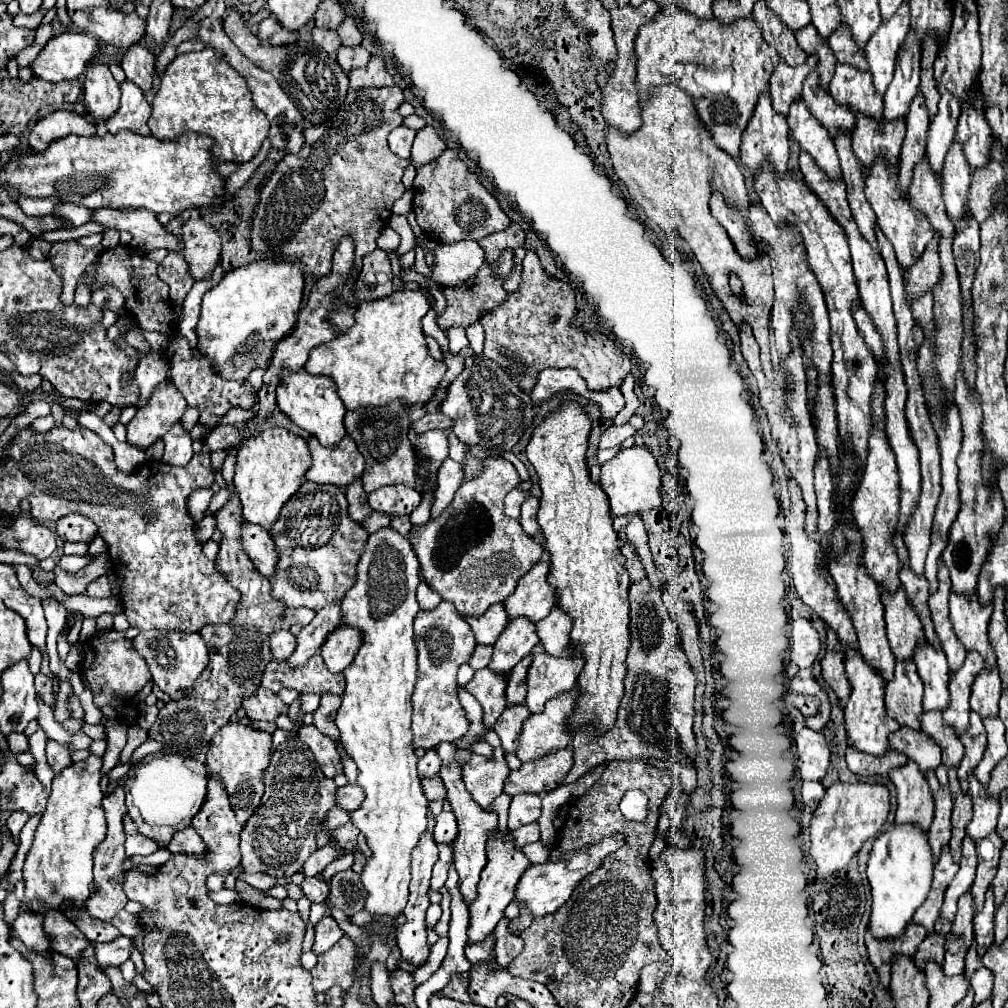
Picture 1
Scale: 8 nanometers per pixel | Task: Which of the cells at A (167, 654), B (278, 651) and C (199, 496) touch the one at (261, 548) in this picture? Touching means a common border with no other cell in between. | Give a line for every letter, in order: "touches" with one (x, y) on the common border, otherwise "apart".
A: apart
B: apart
C: apart

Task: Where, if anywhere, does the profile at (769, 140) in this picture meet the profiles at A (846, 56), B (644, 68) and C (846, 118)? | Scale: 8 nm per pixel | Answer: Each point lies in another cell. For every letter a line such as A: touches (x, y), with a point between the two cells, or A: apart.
A: apart
B: touches (749, 120)
C: apart

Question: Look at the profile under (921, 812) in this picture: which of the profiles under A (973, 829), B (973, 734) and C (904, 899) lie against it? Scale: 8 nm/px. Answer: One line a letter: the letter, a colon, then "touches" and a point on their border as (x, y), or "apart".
A: apart
B: apart
C: touches (912, 823)

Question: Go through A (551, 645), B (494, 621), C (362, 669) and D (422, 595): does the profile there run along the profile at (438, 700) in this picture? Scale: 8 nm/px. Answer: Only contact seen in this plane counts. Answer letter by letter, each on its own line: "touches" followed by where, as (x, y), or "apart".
A: apart
B: touches (471, 629)
C: touches (415, 681)
D: touches (433, 607)

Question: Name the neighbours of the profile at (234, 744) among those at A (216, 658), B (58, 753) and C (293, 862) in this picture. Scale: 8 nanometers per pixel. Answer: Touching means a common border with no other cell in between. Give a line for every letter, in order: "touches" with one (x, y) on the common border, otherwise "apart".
A: touches (216, 733)
B: apart
C: touches (263, 791)

